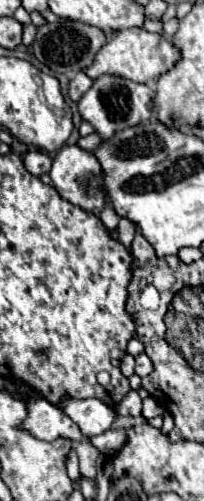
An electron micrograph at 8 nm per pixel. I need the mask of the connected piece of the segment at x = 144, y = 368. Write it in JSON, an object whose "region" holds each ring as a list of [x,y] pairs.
{"region":[[[142,353],[142,355],[138,355],[136,357],[136,375],[138,377],[146,377],[146,375],[150,375],[152,373],[152,361]]]}

